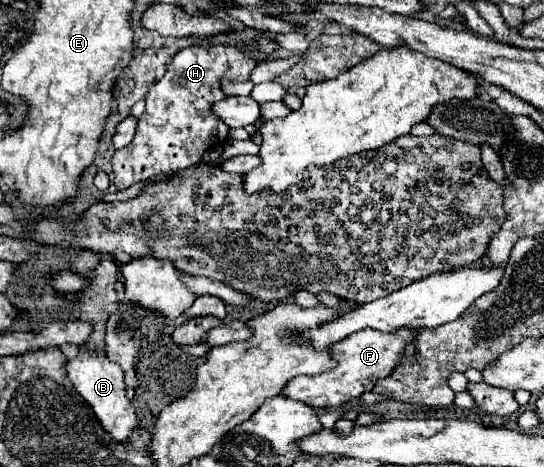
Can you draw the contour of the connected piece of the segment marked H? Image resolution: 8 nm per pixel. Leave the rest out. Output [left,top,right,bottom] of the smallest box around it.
[112,46,258,190]

